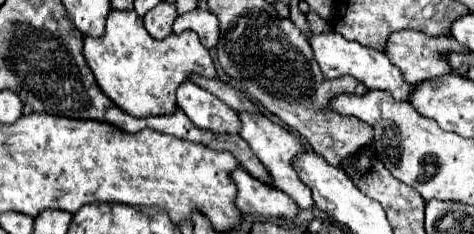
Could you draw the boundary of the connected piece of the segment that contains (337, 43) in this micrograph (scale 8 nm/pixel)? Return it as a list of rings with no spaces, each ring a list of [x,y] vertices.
[[[327,32],[327,34],[313,34],[311,38],[311,48],[313,54],[327,78],[339,78],[339,76],[353,76],[359,82],[363,82],[369,90],[387,90],[395,100],[409,100],[413,86],[403,78],[401,70],[385,56],[385,52],[379,52],[375,48],[363,46],[355,40],[345,40],[337,32]]]

